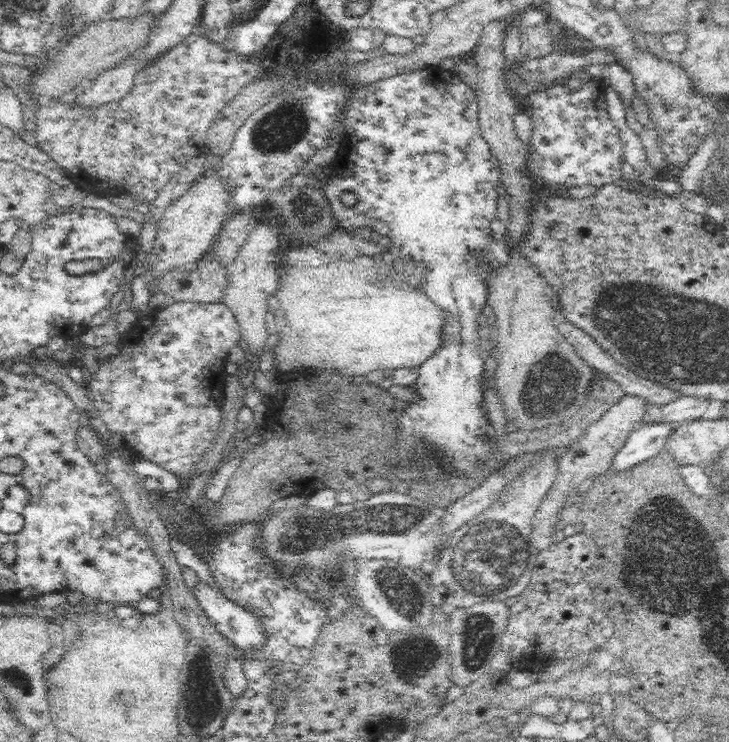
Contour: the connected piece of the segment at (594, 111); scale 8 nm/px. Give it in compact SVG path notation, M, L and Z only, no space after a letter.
M585 69L575 76L584 83L576 94L558 84L550 89L540 88L528 95L528 104L532 108L531 119L534 121L529 152L531 170L535 176L542 178L556 190L583 185L602 188L622 178L623 150L618 131L608 115L604 85L600 79L592 78Z

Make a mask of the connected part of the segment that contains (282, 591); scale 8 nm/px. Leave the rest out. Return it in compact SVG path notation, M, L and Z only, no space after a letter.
M260 520L256 522L241 522L241 526L234 531L234 536L225 537L218 542L214 551L210 554L203 554L200 557L207 564L212 572L215 584L220 586L222 595L229 600L236 602L245 610L250 611L262 621L262 625L266 627L266 642L260 650L250 650L246 653L253 660L265 660L265 662L273 662L275 664L274 690L272 690L272 701L276 705L276 709L280 712L283 707L283 698L285 697L282 688L288 688L298 676L300 668L303 668L308 660L310 660L313 646L320 634L322 625L328 622L328 614L324 611L324 606L316 600L311 600L309 596L298 590L297 584L292 576L283 574L276 569L274 562L268 562L266 555L262 549L262 524Z

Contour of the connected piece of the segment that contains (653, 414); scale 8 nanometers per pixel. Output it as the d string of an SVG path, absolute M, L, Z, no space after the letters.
M680 394L671 404L656 408L649 405L648 412L642 422L684 422L684 420L698 420L708 408L708 396L686 396Z

